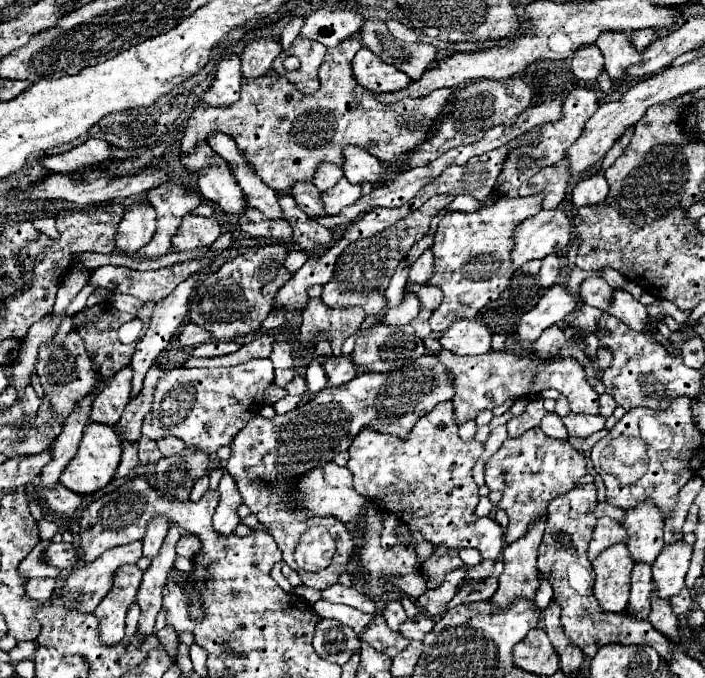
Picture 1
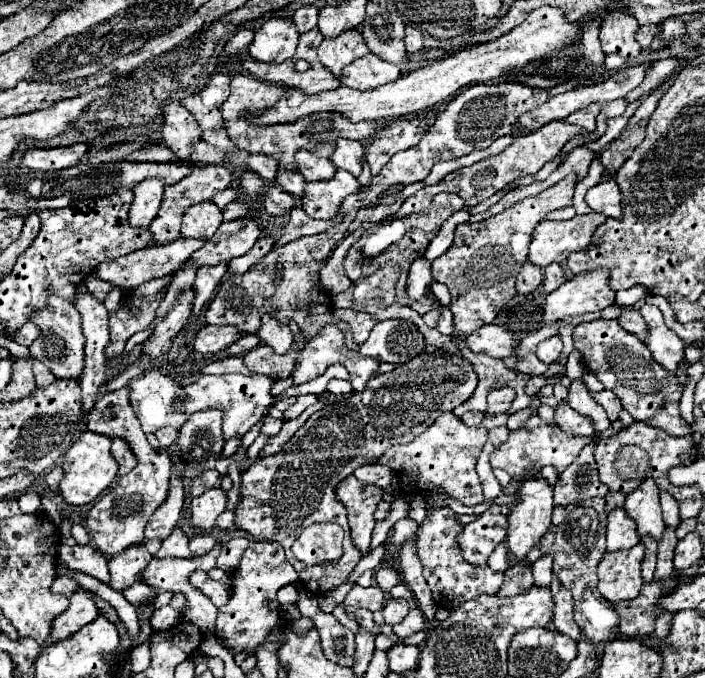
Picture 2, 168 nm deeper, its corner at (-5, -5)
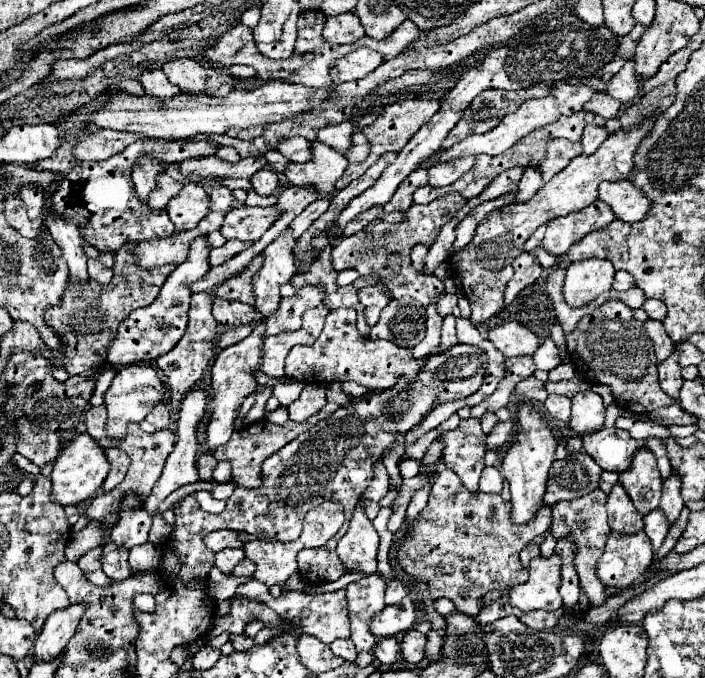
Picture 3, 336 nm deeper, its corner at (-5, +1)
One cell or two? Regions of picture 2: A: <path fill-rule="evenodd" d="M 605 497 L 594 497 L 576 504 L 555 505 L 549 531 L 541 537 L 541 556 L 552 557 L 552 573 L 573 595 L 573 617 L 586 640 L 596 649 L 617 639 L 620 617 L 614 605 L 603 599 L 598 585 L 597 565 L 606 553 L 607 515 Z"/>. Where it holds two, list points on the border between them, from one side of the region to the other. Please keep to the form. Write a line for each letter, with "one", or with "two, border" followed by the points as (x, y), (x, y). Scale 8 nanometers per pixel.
A: one

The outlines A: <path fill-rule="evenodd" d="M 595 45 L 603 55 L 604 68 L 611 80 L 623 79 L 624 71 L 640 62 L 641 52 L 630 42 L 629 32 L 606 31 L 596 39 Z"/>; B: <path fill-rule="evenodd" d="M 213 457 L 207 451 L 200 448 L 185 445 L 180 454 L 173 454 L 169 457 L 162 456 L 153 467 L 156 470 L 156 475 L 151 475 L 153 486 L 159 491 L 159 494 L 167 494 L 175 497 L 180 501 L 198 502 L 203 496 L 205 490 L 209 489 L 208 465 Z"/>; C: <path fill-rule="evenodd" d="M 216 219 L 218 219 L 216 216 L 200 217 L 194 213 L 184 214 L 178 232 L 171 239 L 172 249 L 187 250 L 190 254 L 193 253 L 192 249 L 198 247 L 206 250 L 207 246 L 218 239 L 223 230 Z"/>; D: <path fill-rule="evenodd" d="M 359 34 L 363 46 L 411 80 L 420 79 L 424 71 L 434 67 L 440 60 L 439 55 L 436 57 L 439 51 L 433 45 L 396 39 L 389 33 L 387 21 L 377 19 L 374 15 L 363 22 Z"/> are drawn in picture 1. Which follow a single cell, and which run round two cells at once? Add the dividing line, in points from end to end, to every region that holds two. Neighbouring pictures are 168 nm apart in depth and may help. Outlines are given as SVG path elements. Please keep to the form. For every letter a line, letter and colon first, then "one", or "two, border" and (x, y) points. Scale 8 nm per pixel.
A: one
B: two, border (206, 475), (203, 474), (193, 483), (189, 492), (189, 499)
C: one
D: one

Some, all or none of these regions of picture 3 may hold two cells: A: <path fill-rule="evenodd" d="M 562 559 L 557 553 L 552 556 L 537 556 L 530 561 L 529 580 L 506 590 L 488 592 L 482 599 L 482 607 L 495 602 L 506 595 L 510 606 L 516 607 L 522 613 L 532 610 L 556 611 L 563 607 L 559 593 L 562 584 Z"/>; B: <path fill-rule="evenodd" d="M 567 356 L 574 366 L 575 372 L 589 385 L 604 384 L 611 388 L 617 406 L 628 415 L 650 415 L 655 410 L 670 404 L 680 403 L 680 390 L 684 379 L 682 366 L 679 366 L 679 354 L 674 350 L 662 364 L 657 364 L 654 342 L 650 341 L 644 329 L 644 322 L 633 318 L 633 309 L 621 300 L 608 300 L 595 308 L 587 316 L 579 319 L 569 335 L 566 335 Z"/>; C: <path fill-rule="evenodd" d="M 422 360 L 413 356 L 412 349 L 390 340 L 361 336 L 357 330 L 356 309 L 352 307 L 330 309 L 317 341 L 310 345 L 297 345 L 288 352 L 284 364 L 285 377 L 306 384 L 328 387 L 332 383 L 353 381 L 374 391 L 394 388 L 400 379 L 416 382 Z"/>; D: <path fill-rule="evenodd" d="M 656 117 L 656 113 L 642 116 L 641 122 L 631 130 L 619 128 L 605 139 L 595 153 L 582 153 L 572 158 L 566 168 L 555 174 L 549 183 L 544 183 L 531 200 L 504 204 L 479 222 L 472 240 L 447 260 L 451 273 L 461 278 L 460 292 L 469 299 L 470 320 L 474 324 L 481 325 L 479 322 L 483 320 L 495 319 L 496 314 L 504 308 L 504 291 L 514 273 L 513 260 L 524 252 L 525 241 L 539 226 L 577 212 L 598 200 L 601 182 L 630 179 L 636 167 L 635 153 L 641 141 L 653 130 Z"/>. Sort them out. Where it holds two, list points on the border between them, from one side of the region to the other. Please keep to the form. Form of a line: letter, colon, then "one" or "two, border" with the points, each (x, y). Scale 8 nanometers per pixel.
A: one
B: two, border (657, 364), (659, 385), (675, 402)
C: one
D: one

